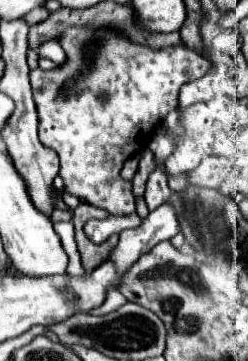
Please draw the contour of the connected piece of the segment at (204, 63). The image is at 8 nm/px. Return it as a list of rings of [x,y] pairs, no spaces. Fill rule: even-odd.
[[[70,27],[64,31],[62,39],[60,39],[62,47],[66,49],[66,55],[68,55],[68,61],[52,71],[30,71],[30,85],[32,85],[32,93],[34,93],[34,101],[36,101],[36,109],[38,109],[38,127],[40,127],[40,141],[54,149],[58,155],[60,155],[60,177],[66,181],[64,185],[64,191],[70,193],[70,195],[76,195],[76,197],[84,197],[90,205],[94,207],[100,207],[100,209],[106,209],[114,215],[128,215],[128,213],[134,213],[134,193],[132,193],[132,183],[120,179],[120,169],[124,165],[124,161],[136,153],[142,153],[150,139],[154,137],[156,133],[156,127],[164,121],[164,117],[178,105],[178,91],[184,83],[188,81],[194,81],[194,79],[200,79],[206,75],[206,71],[212,67],[212,63],[198,55],[196,51],[188,49],[188,47],[166,47],[166,49],[150,49],[150,47],[144,47],[144,45],[136,45],[132,43],[128,37],[122,37],[120,33],[112,31],[112,29],[84,29],[84,27]],[[100,93],[108,93],[108,101],[102,101],[98,95]]]

